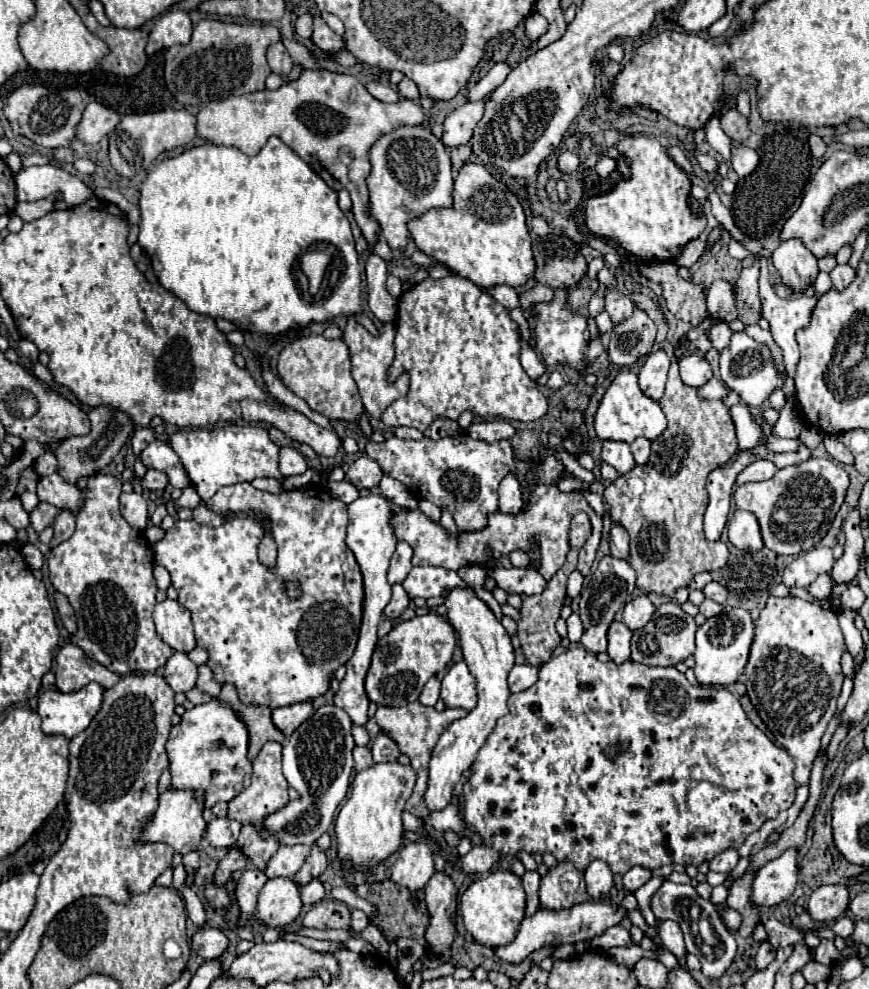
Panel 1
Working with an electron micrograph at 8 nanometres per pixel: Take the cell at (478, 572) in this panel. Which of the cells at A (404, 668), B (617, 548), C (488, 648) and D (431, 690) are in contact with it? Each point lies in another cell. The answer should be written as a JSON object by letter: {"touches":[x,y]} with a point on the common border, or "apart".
{"A":"apart","B":"apart","C":{"touches":[484,602]},"D":"apart"}

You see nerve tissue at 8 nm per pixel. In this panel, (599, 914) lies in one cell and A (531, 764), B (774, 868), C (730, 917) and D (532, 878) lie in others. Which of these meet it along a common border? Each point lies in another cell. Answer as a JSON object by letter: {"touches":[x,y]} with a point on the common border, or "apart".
{"A":"apart","B":"apart","C":"apart","D":{"touches":[533,914]}}

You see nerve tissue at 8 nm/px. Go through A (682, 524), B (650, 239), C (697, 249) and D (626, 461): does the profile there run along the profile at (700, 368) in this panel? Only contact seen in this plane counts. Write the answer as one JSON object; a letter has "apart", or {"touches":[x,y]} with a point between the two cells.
{"A":{"touches":[680,377]},"B":"apart","C":"apart","D":"apart"}

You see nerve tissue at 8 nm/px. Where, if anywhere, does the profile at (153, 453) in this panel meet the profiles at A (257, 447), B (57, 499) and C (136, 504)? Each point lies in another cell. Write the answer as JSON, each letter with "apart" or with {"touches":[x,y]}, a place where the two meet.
{"A":{"touches":[180,461]},"B":"apart","C":"apart"}

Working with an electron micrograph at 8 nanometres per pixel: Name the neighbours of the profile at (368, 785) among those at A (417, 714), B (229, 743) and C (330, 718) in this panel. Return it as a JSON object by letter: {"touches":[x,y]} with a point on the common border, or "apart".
{"A":{"touches":[414,785]},"B":"apart","C":{"touches":[349,788]}}

